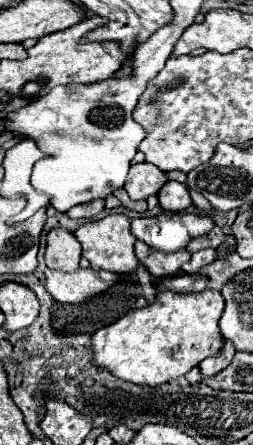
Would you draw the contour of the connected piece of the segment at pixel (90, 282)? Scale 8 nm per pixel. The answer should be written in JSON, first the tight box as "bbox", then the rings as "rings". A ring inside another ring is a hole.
{"bbox":[45,269,119,303],"rings":[[[45,269],[45,277],[47,277],[47,283],[45,283],[47,291],[59,303],[83,303],[83,301],[91,299],[93,295],[107,291],[111,285],[115,285],[119,281],[119,275],[115,275],[115,273],[107,273],[107,271],[95,273],[93,269],[77,269],[73,273],[59,271],[59,269]]]}

